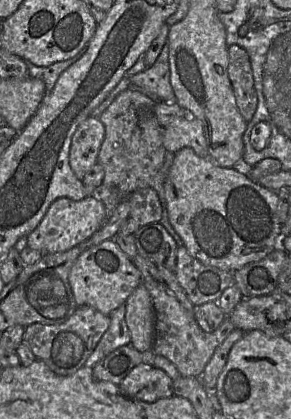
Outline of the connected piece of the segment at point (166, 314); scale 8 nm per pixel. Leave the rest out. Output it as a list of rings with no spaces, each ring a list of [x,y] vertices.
[[[143,280],[151,295],[155,310],[155,338],[152,351],[170,360],[185,377],[200,379],[216,348],[233,332],[235,326],[226,318],[213,332],[205,332],[196,321],[193,312],[187,311],[158,280]]]

